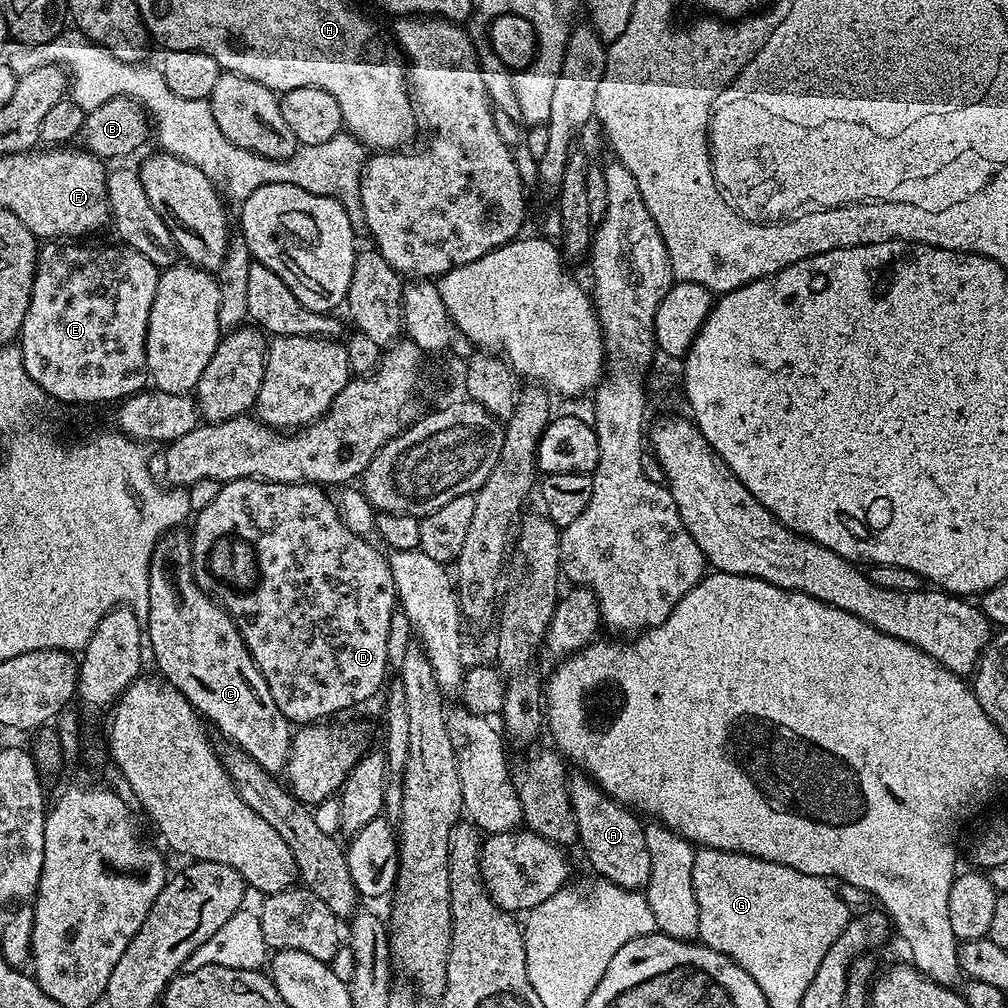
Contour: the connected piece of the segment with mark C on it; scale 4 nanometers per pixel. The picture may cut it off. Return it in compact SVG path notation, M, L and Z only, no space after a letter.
M169 530L161 536L150 562L150 594L146 598L146 644L150 656L156 659L159 675L169 680L209 725L221 732L225 741L237 744L262 770L280 774L288 767L288 751L292 748L293 725L274 706L270 686L258 670L242 634L228 613L213 597L203 592L192 576L192 537L184 530Z

